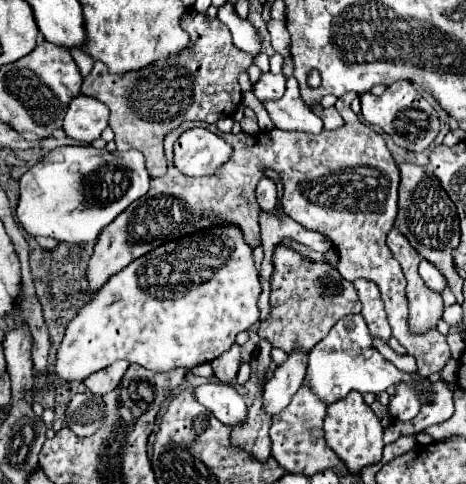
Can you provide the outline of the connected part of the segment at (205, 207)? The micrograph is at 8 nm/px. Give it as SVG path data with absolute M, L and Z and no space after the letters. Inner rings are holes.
M350 110L350 120L338 130L340 138L312 138L308 144L306 132L284 132L274 128L272 136L260 132L258 136L248 136L244 132L220 133L216 126L206 122L184 122L180 128L170 132L164 140L164 150L168 158L168 172L162 178L152 178L152 186L146 196L138 198L118 220L110 222L98 236L94 254L88 264L90 290L100 290L110 276L126 268L132 260L148 254L164 242L192 236L196 232L210 230L218 224L234 224L242 230L244 240L256 248L260 246L260 208L256 202L256 186L264 170L274 170L284 186L282 202L284 210L304 228L326 234L340 254L336 270L344 280L366 278L372 280L384 300L392 336L412 354L418 362L418 374L430 376L440 372L450 360L450 348L446 338L432 328L426 334L412 334L408 330L408 302L406 302L406 278L398 260L386 246L386 236L394 226L398 214L398 182L400 172L390 156L383 135L370 129L358 120ZM190 128L206 128L220 135L232 148L232 158L228 164L220 166L216 174L202 178L188 178L172 162L174 140ZM354 168L366 168L366 172L346 172Z

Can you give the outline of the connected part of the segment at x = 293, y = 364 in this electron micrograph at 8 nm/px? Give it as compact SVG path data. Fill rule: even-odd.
M294 348L294 352L290 352L288 358L274 370L274 376L264 384L264 410L270 416L282 412L302 386L306 376L306 356L306 350Z

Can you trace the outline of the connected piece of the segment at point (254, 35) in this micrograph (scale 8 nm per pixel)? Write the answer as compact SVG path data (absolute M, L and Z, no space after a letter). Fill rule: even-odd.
M230 2L218 10L218 18L230 28L234 36L234 46L238 46L244 52L250 52L254 58L260 54L260 36L256 28L248 20L240 18Z

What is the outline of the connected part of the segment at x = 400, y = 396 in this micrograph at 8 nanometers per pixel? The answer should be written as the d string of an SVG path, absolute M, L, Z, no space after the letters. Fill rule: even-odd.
M398 384L396 386L396 396L390 400L390 416L398 422L408 422L412 420L418 412L420 412L420 402L418 402L418 394L414 388L406 386L406 384Z

